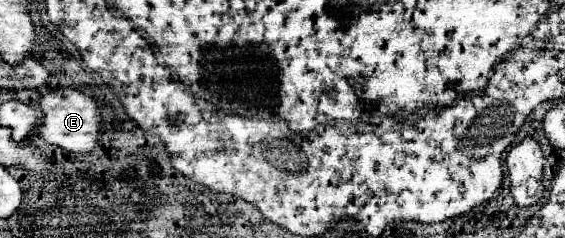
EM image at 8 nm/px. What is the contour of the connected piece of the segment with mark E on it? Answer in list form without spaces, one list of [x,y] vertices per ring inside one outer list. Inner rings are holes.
[[[63,88],[51,94],[43,94],[39,104],[43,110],[39,134],[45,138],[45,142],[59,146],[67,152],[91,152],[99,144],[103,136],[103,122],[99,106],[91,96],[71,88]]]

